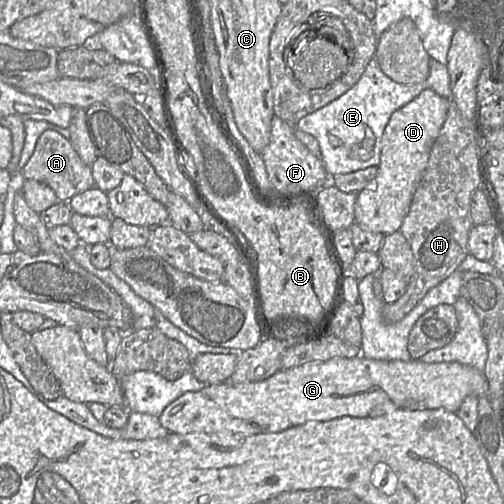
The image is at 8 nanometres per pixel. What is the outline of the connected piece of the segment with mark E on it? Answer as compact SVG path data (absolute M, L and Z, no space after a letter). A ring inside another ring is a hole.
M374 56L351 89L338 99L300 119L295 128L317 139L322 162L330 177L378 166L382 136L393 112L405 106L426 89L431 89L438 94L434 88L425 85L432 81L432 70L434 66L429 65L429 76L426 80L404 85L387 77Z

